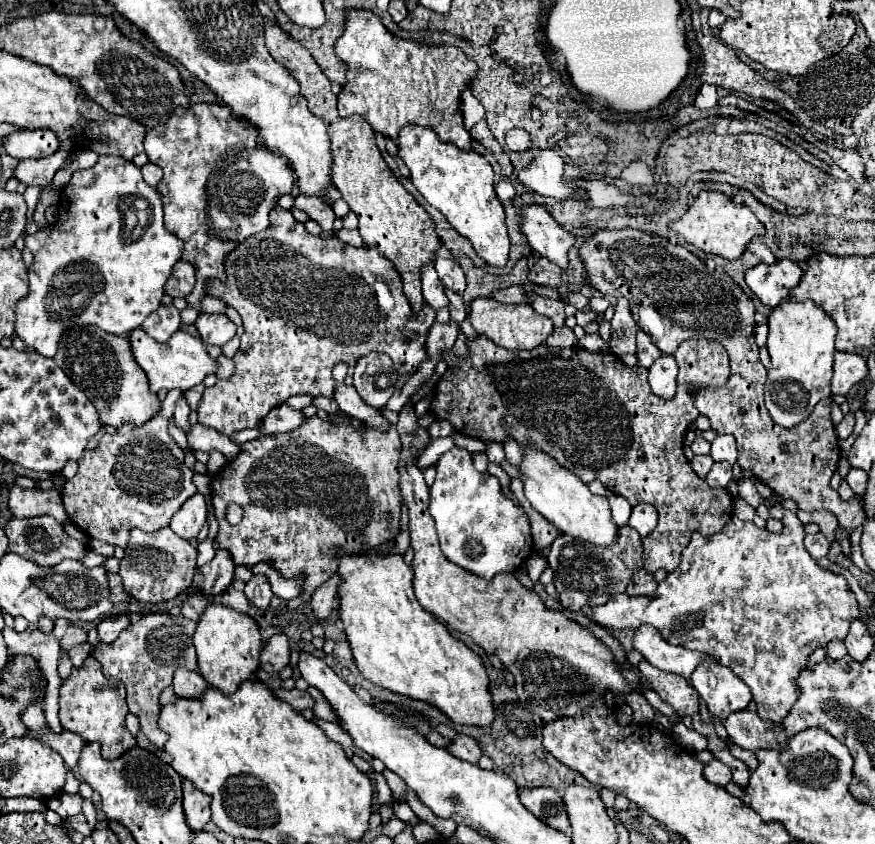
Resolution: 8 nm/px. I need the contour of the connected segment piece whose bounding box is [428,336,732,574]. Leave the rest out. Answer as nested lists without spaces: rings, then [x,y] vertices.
[[[478,336],[476,340],[466,340],[466,346],[468,346],[468,356],[460,358],[456,356],[452,350],[444,350],[442,352],[442,360],[446,360],[448,364],[448,370],[446,374],[442,376],[442,380],[436,384],[434,388],[434,394],[432,394],[432,400],[430,400],[430,414],[436,418],[436,420],[446,420],[452,424],[452,428],[460,434],[468,434],[476,440],[482,440],[486,444],[490,442],[498,442],[498,444],[504,444],[506,438],[512,438],[516,440],[520,446],[534,446],[536,450],[542,450],[544,454],[548,454],[550,458],[554,458],[562,468],[570,470],[572,474],[576,474],[582,482],[592,482],[592,480],[600,480],[608,490],[612,490],[614,494],[620,494],[624,496],[628,502],[648,502],[652,506],[656,506],[658,510],[658,526],[654,528],[654,532],[650,532],[646,538],[644,538],[644,568],[654,574],[658,568],[664,568],[664,570],[674,570],[680,562],[680,554],[682,550],[688,546],[690,542],[690,536],[694,532],[700,532],[702,536],[712,536],[716,534],[718,530],[722,530],[722,526],[730,520],[732,516],[732,496],[728,494],[726,488],[710,488],[706,484],[706,480],[698,478],[688,462],[688,458],[684,456],[682,448],[682,440],[684,440],[684,434],[688,430],[688,426],[696,420],[698,416],[698,410],[694,406],[694,400],[692,400],[692,390],[698,388],[698,386],[720,386],[722,382],[726,382],[726,378],[730,376],[730,366],[728,366],[728,354],[724,350],[722,344],[718,344],[716,340],[708,340],[708,338],[702,338],[702,336],[696,336],[696,338],[688,338],[680,344],[680,348],[676,350],[676,362],[680,364],[680,374],[678,374],[678,392],[676,392],[676,398],[672,400],[662,400],[658,398],[656,394],[652,394],[650,386],[648,386],[648,370],[642,368],[642,366],[626,366],[616,354],[610,354],[610,352],[588,352],[580,346],[574,346],[574,348],[548,348],[548,346],[538,346],[534,350],[522,350],[522,352],[514,352],[514,350],[506,350],[506,348],[500,348],[500,346],[494,346],[494,342],[490,342],[486,336]]]

